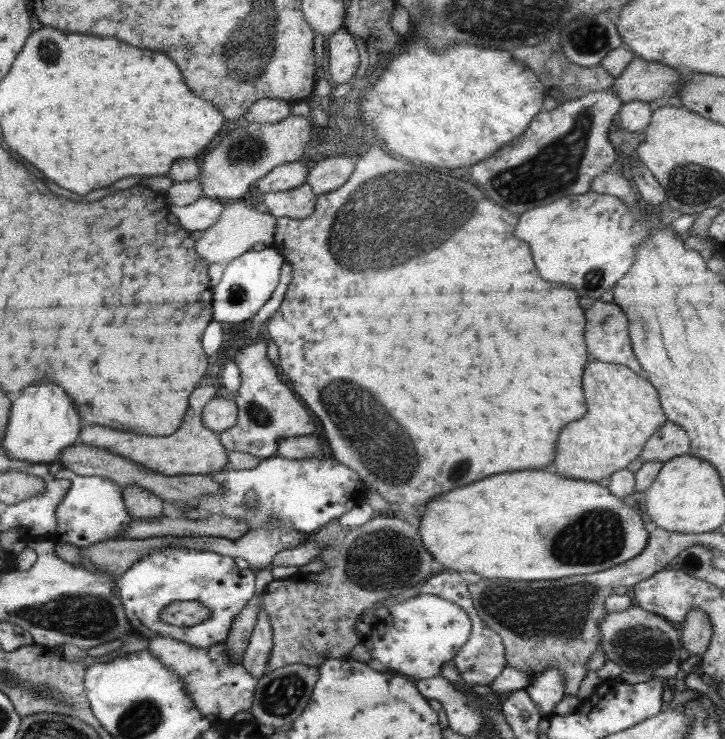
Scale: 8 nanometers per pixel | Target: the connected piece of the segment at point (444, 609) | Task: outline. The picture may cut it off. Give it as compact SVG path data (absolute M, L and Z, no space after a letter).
M420 593L392 606L381 606L363 611L360 627L362 643L368 649L371 658L382 662L391 672L411 680L438 677L441 668L457 655L466 644L471 633L471 620L461 606L433 594Z

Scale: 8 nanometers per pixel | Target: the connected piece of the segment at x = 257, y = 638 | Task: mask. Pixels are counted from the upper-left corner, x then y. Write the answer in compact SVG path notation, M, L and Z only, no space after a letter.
M265 607L259 610L253 634L248 641L241 664L256 679L268 672L267 662L273 647L273 628Z

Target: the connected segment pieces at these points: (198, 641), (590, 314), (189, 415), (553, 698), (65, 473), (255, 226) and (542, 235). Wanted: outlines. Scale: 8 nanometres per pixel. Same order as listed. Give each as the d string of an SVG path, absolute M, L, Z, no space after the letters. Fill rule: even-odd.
M167 546L139 558L124 574L116 577L116 582L134 634L147 639L157 635L167 636L198 648L209 648L218 642L225 642L232 623L254 596L255 573L252 568L241 570L234 558L212 550ZM176 601L200 602L211 610L211 615L196 626L178 627L164 623L160 619L160 611Z
M594 302L586 310L586 346L588 352L596 358L596 361L611 362L624 365L638 373L641 377L647 378L642 365L635 357L630 334L628 334L628 319L624 311L614 302Z
M202 384L194 390L190 396L190 406L184 416L182 426L174 434L166 436L132 434L132 432L116 432L102 426L90 426L85 424L78 435L77 440L86 446L95 446L102 450L108 450L124 458L128 458L141 464L147 470L159 474L175 475L212 475L226 469L229 464L227 448L222 446L218 433L210 430L202 420L202 410L214 396L219 395L214 386Z
M551 666L550 669L542 671L542 674L535 675L525 690L536 704L542 718L549 718L555 714L556 705L566 694L566 677L560 669Z
M68 469L60 470L55 477L71 482L66 496L56 509L58 528L53 535L55 539L74 546L90 546L97 542L121 538L123 530L128 528L133 520L123 501L123 487L108 478L80 476Z
M240 200L229 201L223 206L220 219L214 227L204 230L204 235L195 242L196 253L206 262L226 268L234 259L252 251L252 246L261 242L266 247L274 240L276 218L263 208L250 208Z
M589 191L567 195L548 206L524 212L514 234L530 244L542 278L568 284L580 296L600 298L602 292L613 289L634 264L637 246L643 242L647 226L636 224L618 198Z

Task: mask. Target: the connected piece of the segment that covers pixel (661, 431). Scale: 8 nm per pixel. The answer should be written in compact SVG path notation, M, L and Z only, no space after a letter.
M667 420L643 446L640 458L643 462L668 462L670 459L688 455L690 452L690 438L686 431L678 424Z

